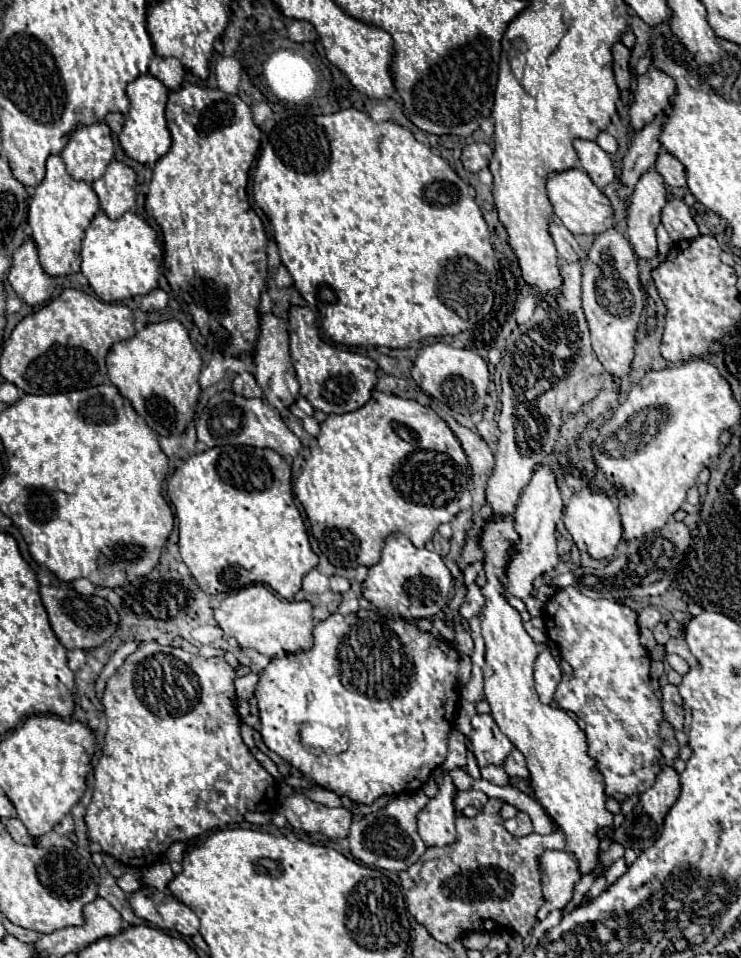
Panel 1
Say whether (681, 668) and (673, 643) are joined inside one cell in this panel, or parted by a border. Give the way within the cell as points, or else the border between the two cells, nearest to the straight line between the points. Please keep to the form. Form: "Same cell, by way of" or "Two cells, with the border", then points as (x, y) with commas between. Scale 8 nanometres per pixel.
Two cells, with the border (667, 654), (678, 654), (681, 658), (683, 658), (683, 660), (686, 660), (687, 664), (689, 664), (689, 666), (691, 667)

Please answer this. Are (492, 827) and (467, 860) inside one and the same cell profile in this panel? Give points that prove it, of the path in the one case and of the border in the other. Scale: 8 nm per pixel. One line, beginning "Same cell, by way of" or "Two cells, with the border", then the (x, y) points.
Same cell, by way of (487, 830), (471, 849)

